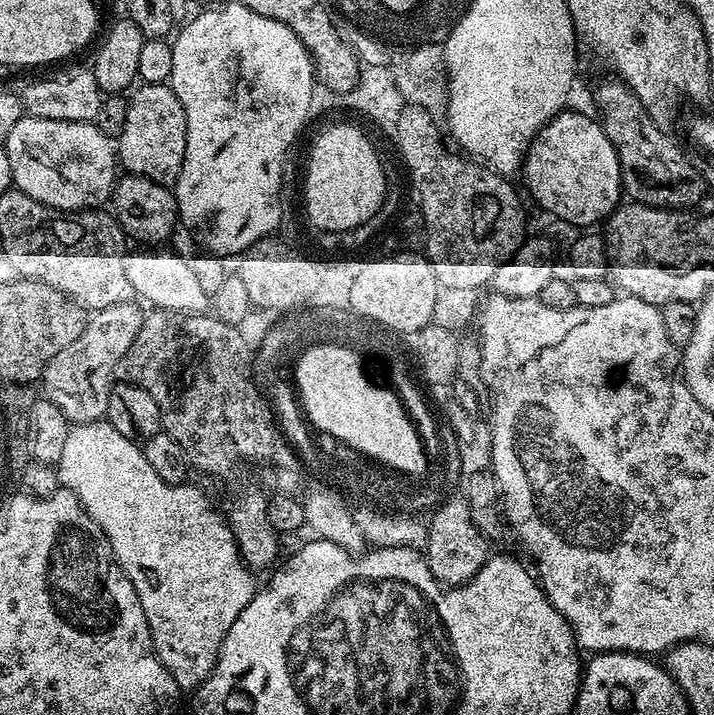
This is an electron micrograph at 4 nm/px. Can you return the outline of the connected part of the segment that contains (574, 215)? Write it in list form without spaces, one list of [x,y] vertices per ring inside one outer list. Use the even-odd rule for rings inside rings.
[[[561,110],[528,145],[522,177],[533,202],[550,215],[568,224],[596,226],[607,221],[622,200],[618,154],[599,119],[568,111]]]

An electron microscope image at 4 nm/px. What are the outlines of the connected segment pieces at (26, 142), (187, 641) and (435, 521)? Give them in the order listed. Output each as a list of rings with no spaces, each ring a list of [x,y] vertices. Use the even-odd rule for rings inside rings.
[[[25,114],[18,126],[10,130],[10,138],[2,146],[10,154],[10,166],[14,169],[13,185],[47,208],[65,214],[96,210],[107,205],[114,195],[118,179],[118,152],[110,137],[102,134],[95,123],[58,122]]]
[[[107,419],[95,420],[89,424],[72,424],[68,429],[66,446],[62,449],[62,458],[59,464],[55,465],[55,470],[60,476],[61,485],[67,491],[74,493],[90,514],[90,518],[94,518],[94,522],[98,522],[98,526],[102,526],[110,546],[114,550],[116,560],[130,578],[130,582],[138,594],[138,602],[142,602],[142,610],[146,614],[146,622],[150,626],[152,635],[152,650],[156,657],[162,662],[162,666],[166,666],[166,670],[172,675],[180,689],[195,690],[199,688],[200,683],[214,670],[220,657],[222,642],[226,638],[230,626],[234,626],[234,618],[238,618],[238,614],[242,614],[242,610],[246,610],[250,598],[258,591],[258,584],[252,581],[253,573],[244,563],[244,559],[240,557],[240,547],[236,545],[236,535],[233,534],[232,527],[228,525],[227,519],[222,515],[221,509],[219,512],[218,509],[212,508],[211,502],[198,489],[191,488],[191,483],[167,484],[162,482],[162,478],[158,478],[158,474],[154,474],[150,462],[146,462],[143,447],[135,440],[122,438],[122,434],[118,434],[118,430],[114,430],[114,426],[110,426]]]
[[[460,494],[454,496],[444,500],[431,513],[432,520],[430,519],[428,524],[430,538],[426,549],[430,574],[434,574],[438,583],[448,588],[458,588],[470,582],[470,578],[474,578],[474,574],[482,570],[482,566],[488,561],[490,555],[489,541],[478,531],[473,519],[470,518],[470,506],[465,497]]]

